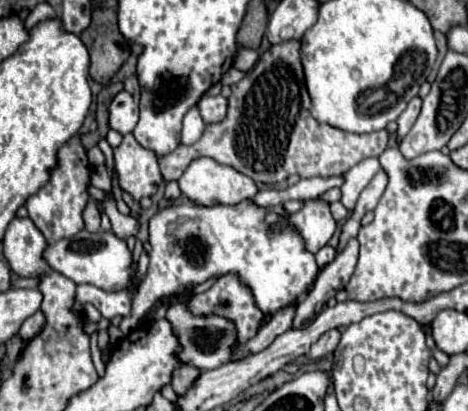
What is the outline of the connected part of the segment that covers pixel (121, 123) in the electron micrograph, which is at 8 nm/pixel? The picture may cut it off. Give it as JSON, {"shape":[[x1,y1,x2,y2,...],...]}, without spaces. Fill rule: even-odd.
{"shape":[[119,92,109,108,109,126,121,134,131,132,137,126,139,120,139,108,133,102,129,92]]}

